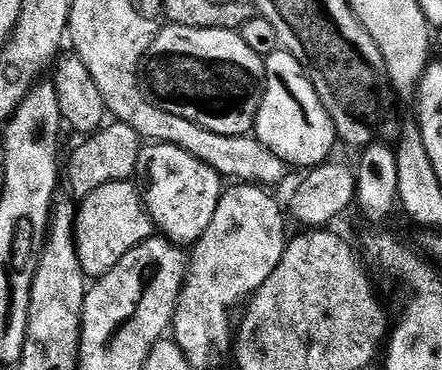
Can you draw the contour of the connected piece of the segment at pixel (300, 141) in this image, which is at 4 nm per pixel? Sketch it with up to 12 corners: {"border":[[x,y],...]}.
{"border":[[277,49],[255,138],[284,164],[329,162],[338,123],[301,60]]}

